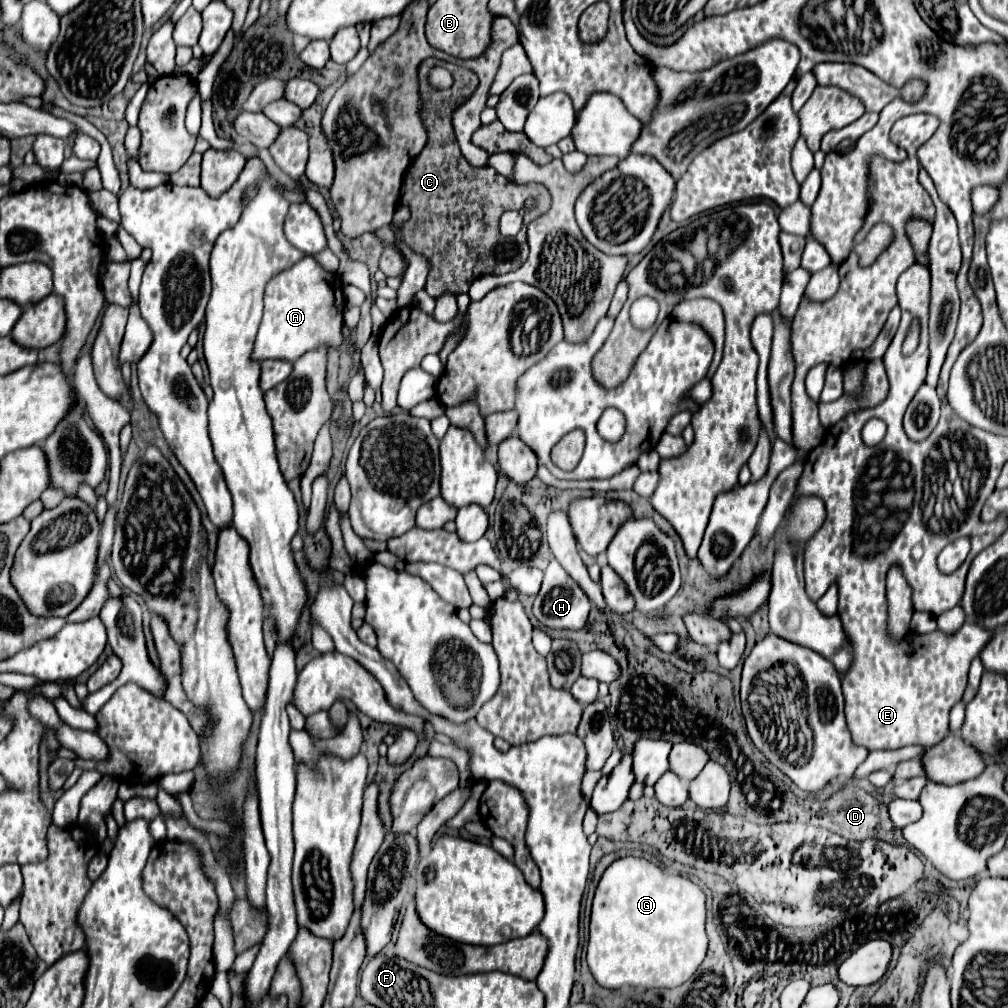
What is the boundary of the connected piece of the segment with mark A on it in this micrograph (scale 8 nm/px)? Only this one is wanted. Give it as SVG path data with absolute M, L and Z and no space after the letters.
M306 256L266 284L264 316L254 342L252 360L294 362L298 356L320 344L328 344L330 348L342 346L342 310L344 292L340 276L326 272L314 258Z

